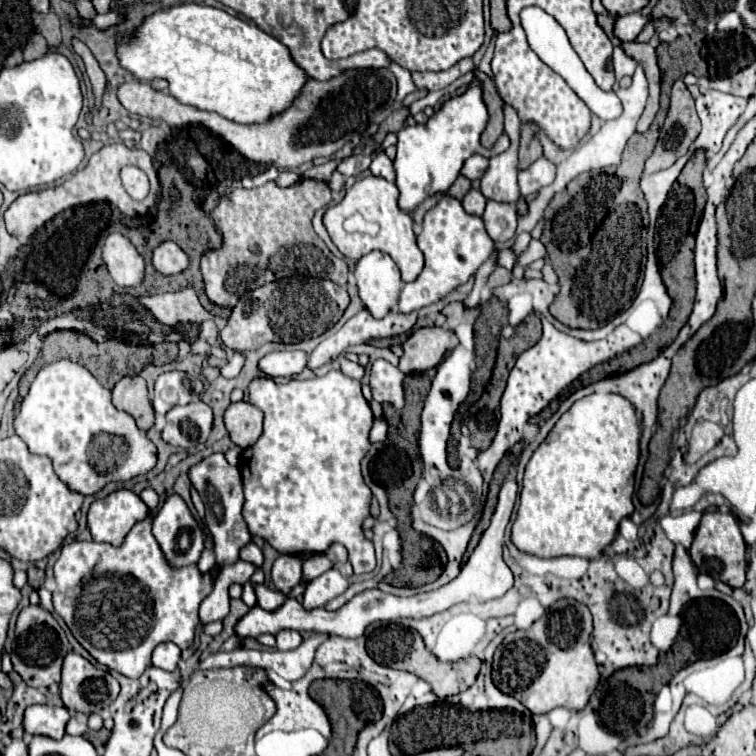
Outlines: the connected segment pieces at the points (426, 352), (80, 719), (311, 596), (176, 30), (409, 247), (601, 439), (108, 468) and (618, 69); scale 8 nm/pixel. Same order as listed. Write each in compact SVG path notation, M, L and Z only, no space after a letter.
M446 326L420 328L408 336L402 344L404 356L400 358L400 370L404 374L426 372L442 362L442 358L458 346L454 330Z
M70 711L70 715L70 722L66 724L66 734L70 734L70 736L84 734L88 729L87 717L74 711Z
M328 570L328 572L324 572L322 576L314 578L314 580L306 586L302 606L304 606L306 610L320 608L320 606L324 606L328 600L332 600L332 598L336 598L338 594L342 594L348 586L350 586L350 582L348 582L338 570Z
M196 2L160 10L154 16L148 16L136 38L126 38L120 42L118 58L120 64L128 72L136 74L136 78L140 80L166 78L170 84L170 94L182 104L216 112L240 124L262 124L272 120L280 112L286 112L308 82L306 70L292 60L288 48L280 40L262 32L256 24L248 20L230 16L224 10Z
M366 176L356 180L356 184L346 190L346 196L336 206L330 206L324 214L324 226L336 244L336 248L350 260L360 260L364 254L372 250L380 250L390 254L390 258L398 264L404 282L416 280L420 268L424 266L424 256L416 246L416 236L412 230L412 216L408 212L400 212L398 207L398 188L395 183L386 182L378 176Z
M594 392L594 394L588 394L588 396L580 398L580 400L576 400L572 404L572 408L560 416L560 420L554 424L554 428L546 436L546 440L534 452L532 488L522 488L518 516L516 516L516 522L512 524L512 542L514 542L514 546L518 550L522 550L522 552L542 556L542 558L548 558L548 556L582 556L582 558L588 558L588 560L598 558L602 554L602 550L614 540L620 520L634 512L632 492L634 492L634 472L636 472L636 466L638 466L638 460L640 460L640 436L642 436L642 424L638 420L636 408L624 396L610 394L610 392Z
M72 360L52 362L38 372L28 396L20 404L20 412L14 420L14 430L28 444L28 450L32 454L52 458L58 478L72 492L78 492L82 496L92 496L110 482L126 482L130 478L142 476L150 472L158 460L156 446L146 438L146 432L136 426L130 414L114 408L110 390L106 390L84 366Z
M620 46L614 48L614 74L616 74L616 82L622 76L632 76L636 70L636 62L632 58L628 58Z

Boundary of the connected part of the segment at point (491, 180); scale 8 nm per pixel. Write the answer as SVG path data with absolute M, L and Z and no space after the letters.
M518 144L510 146L504 154L490 158L490 166L480 180L480 192L488 200L516 204L524 198L516 182L516 174L518 174L516 154L518 154Z

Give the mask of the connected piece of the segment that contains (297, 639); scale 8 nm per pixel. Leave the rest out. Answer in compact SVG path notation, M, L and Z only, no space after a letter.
M284 630L276 634L276 646L278 650L294 650L302 644L302 636L296 630Z

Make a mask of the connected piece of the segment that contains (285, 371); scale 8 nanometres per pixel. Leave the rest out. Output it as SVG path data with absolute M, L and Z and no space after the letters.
M270 352L260 362L258 368L270 378L292 378L300 374L306 366L304 352Z

